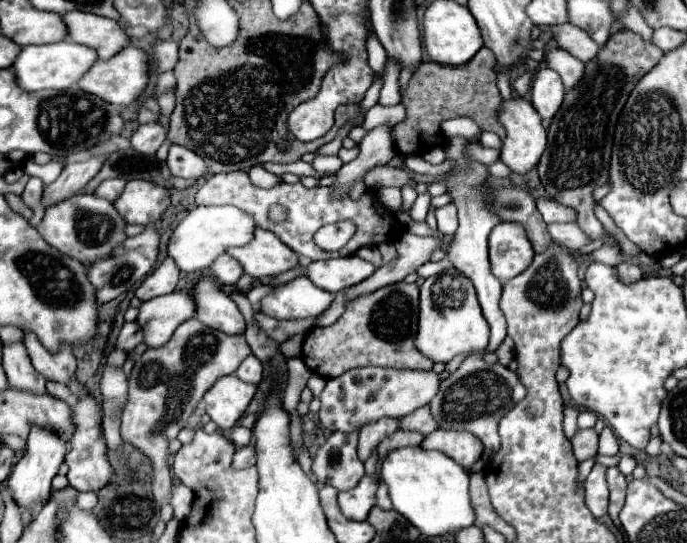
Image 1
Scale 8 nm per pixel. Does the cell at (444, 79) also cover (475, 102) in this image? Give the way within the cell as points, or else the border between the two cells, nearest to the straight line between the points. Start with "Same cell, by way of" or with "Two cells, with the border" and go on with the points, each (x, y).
Same cell, by way of (472, 106)

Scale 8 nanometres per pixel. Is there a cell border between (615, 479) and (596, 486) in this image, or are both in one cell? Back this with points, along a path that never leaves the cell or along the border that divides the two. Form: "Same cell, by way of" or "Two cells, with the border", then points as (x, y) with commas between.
Two cells, with the border (607, 467), (606, 481), (610, 492), (608, 515)

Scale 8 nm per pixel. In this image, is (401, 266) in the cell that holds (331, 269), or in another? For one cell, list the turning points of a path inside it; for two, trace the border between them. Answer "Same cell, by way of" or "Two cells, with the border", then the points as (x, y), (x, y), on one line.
Two cells, with the border (348, 289), (372, 276), (377, 267)

